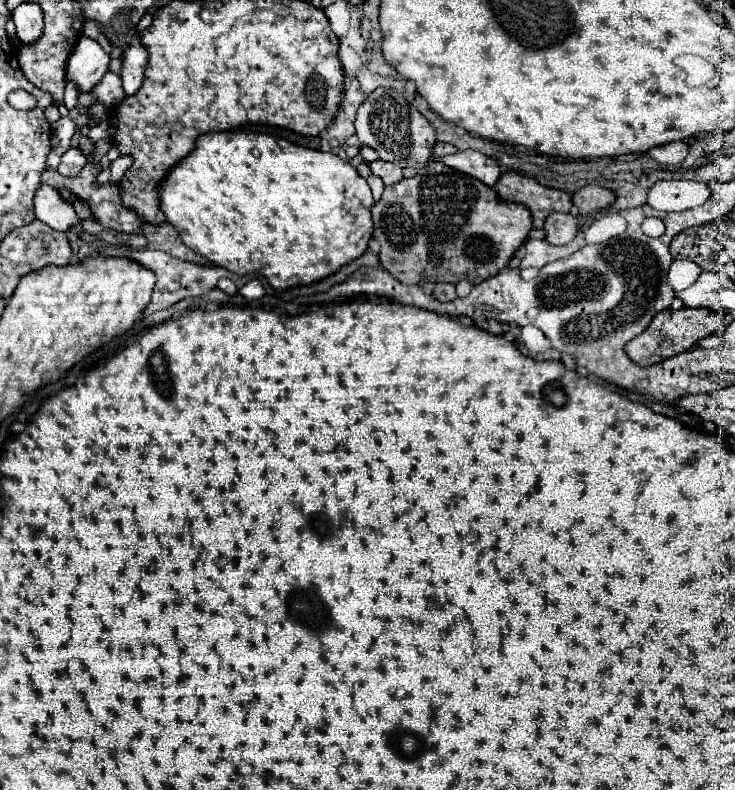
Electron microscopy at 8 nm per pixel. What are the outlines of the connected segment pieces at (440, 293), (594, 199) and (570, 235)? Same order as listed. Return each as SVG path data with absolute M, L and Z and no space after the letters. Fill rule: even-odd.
M439 283L433 287L433 295L439 299L439 301L453 301L457 295L455 295L455 285L453 283Z
M585 185L573 193L573 203L581 215L589 215L597 209L609 207L615 201L615 193L611 189L599 185Z
M551 213L545 219L545 231L547 241L553 245L565 245L575 239L575 233L579 231L581 223L579 217L573 213Z

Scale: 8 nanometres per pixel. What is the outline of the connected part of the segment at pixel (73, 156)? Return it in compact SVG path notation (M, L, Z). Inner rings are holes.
M69 147L65 153L63 153L63 157L61 157L61 165L59 165L59 173L61 175L65 175L65 177L73 177L73 175L77 175L81 169L83 169L83 165L87 163L87 157L77 149L77 147Z

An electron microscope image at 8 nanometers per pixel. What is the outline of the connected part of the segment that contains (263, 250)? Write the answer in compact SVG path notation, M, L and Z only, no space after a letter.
M267 133L199 135L193 153L173 165L159 183L159 207L189 249L235 275L261 271L277 291L315 283L365 253L373 233L371 205L371 189L349 161Z

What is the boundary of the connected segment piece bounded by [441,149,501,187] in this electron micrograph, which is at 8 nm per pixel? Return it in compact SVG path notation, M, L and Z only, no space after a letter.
M473 149L471 151L457 151L455 155L447 155L441 161L461 173L467 173L467 175L483 181L489 187L493 187L501 177L497 161L479 153L479 151L473 151Z

